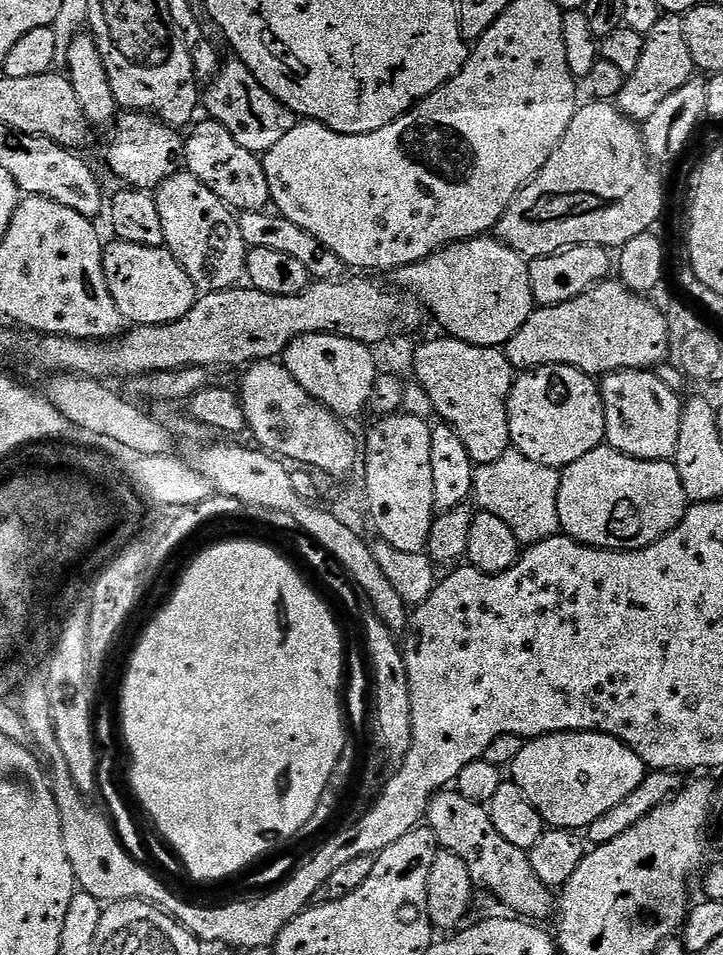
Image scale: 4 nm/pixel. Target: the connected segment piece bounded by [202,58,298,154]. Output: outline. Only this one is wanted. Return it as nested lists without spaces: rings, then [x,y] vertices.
[[[235,58],[225,59],[220,65],[216,77],[207,85],[202,96],[202,108],[211,119],[216,120],[230,134],[234,134],[234,142],[246,146],[246,150],[263,154],[270,150],[285,134],[290,134],[298,123],[296,113],[291,112],[285,104],[278,102],[270,90],[266,90],[254,78],[249,68]]]

